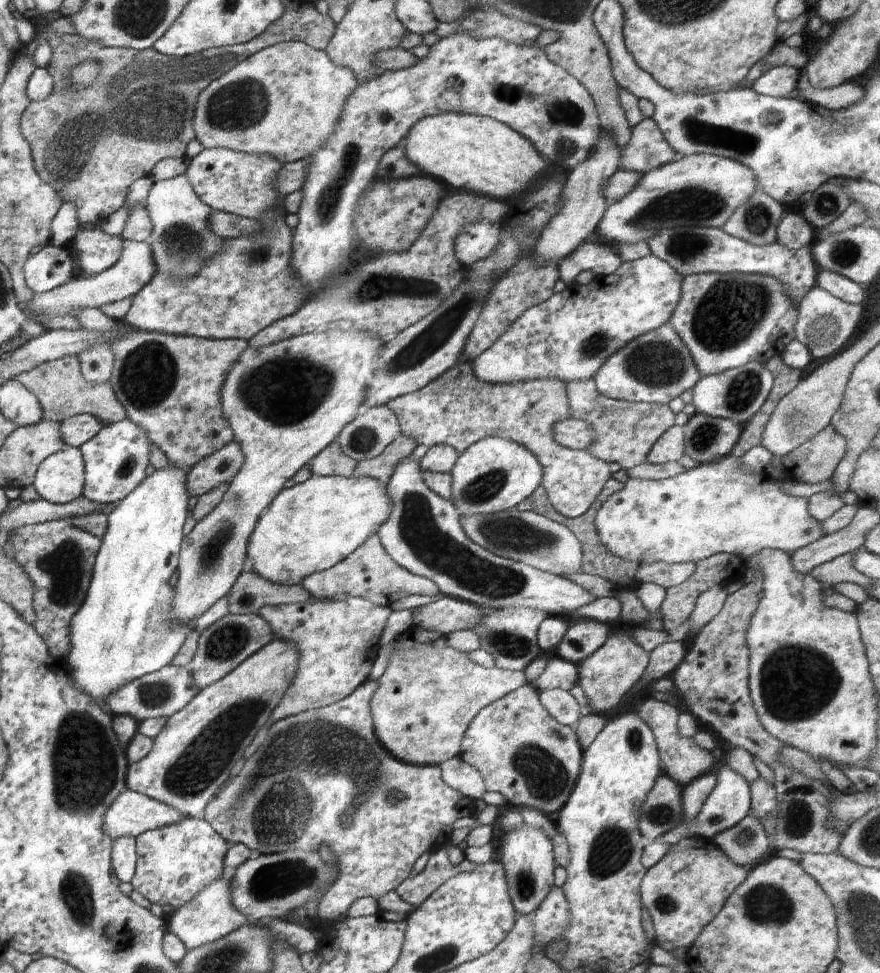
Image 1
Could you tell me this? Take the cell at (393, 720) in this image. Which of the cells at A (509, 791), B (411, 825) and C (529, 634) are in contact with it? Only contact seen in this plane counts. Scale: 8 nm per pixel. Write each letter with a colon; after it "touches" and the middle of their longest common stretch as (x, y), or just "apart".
A: touches (481, 709)
B: touches (382, 743)
C: touches (508, 669)

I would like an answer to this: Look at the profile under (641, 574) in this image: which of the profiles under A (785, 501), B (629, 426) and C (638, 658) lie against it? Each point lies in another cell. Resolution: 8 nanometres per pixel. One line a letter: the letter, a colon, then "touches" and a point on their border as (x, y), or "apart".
A: touches (667, 563)
B: apart
C: apart

